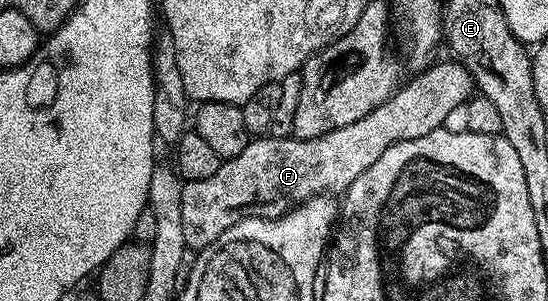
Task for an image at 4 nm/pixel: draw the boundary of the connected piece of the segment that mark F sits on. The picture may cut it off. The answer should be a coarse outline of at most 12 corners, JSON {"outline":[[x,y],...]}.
{"outline":[[433,64],[372,114],[307,140],[251,139],[185,181],[187,249],[250,216],[345,193],[475,95]]}

